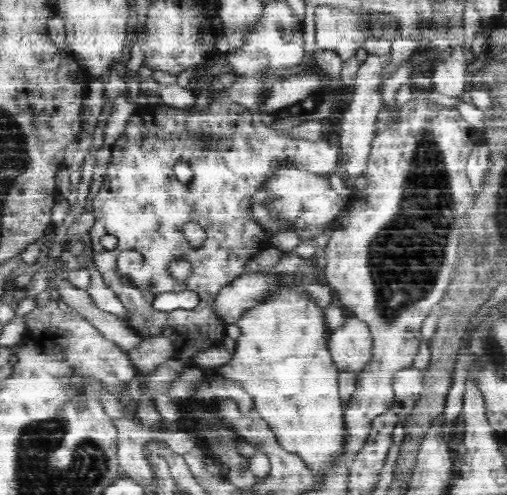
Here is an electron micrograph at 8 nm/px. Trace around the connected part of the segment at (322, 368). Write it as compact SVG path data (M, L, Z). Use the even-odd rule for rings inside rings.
M282 288L271 299L246 312L237 321L241 336L237 339L236 353L219 373L244 385L282 449L298 456L306 468L326 477L327 471L340 462L346 464L345 451L349 448L345 405L339 394L340 371L327 346L330 330L325 316L300 290Z

